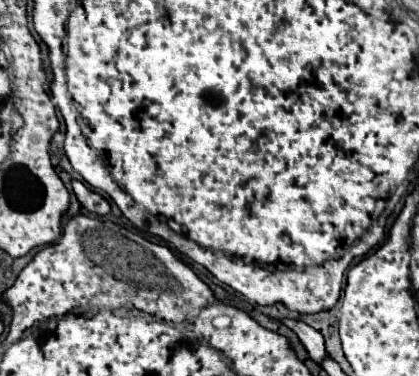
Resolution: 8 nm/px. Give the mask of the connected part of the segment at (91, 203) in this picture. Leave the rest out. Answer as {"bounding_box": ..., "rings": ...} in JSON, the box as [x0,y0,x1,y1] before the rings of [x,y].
{"bounding_box":[72,181,110,215],"rings":[[[72,181],[72,189],[88,213],[94,213],[94,215],[108,215],[110,213],[110,203],[100,193],[96,193],[94,189],[88,189],[86,183]]]}

